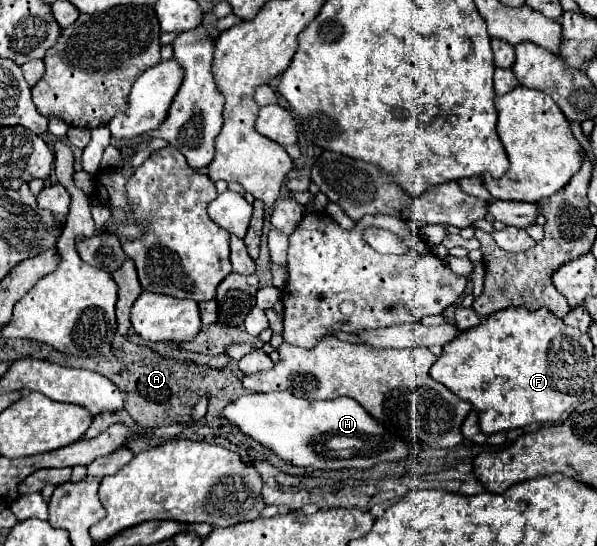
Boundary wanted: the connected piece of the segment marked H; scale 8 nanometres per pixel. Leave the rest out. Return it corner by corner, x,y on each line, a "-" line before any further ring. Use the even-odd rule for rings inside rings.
290,392
244,394
230,402
220,416
292,466
318,470
370,468
376,462
400,460
420,450
418,446
408,446
392,438
392,434
388,434
380,422
374,422
374,418
352,398
302,400

